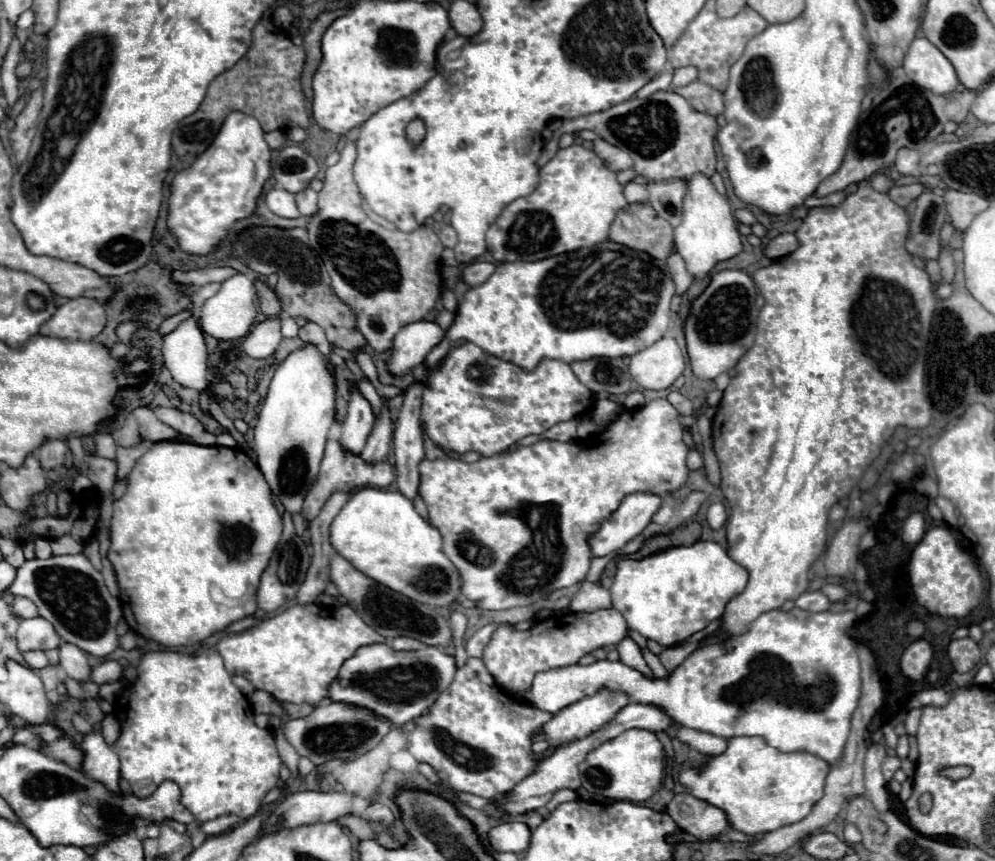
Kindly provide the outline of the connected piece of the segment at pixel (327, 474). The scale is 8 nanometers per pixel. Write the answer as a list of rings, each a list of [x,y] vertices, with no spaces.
[[[327,441],[325,455],[321,461],[319,479],[315,481],[315,487],[311,487],[311,495],[307,495],[307,503],[303,505],[303,517],[309,521],[315,519],[319,515],[321,507],[327,503],[327,499],[335,491],[349,493],[349,491],[359,489],[359,487],[387,487],[393,479],[395,479],[395,469],[387,461],[369,463],[361,455],[353,455],[351,451],[347,451],[339,441]]]

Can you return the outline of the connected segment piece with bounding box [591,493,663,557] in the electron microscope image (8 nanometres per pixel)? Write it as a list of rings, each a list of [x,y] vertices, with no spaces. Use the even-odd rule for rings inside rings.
[[[655,493],[627,495],[615,515],[611,515],[611,519],[595,533],[595,539],[591,539],[593,555],[603,557],[637,537],[651,523],[651,517],[659,511],[661,503],[663,499]]]

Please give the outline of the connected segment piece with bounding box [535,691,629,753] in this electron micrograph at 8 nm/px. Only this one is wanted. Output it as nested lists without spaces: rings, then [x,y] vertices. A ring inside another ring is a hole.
[[[599,691],[599,695],[581,699],[569,707],[565,707],[563,711],[557,711],[553,715],[553,719],[543,727],[543,735],[535,737],[535,751],[541,753],[547,747],[561,747],[565,743],[569,743],[571,739],[581,739],[587,737],[591,731],[597,731],[599,727],[603,727],[605,723],[609,723],[619,709],[623,709],[629,703],[627,695],[619,695],[617,691]]]

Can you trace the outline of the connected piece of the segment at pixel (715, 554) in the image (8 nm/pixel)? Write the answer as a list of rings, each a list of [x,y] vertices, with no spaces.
[[[697,541],[689,547],[669,547],[643,559],[625,557],[617,561],[617,575],[610,588],[611,608],[625,617],[629,629],[639,631],[645,639],[675,647],[719,619],[727,603],[743,593],[747,581],[749,571],[733,561],[719,543]]]

